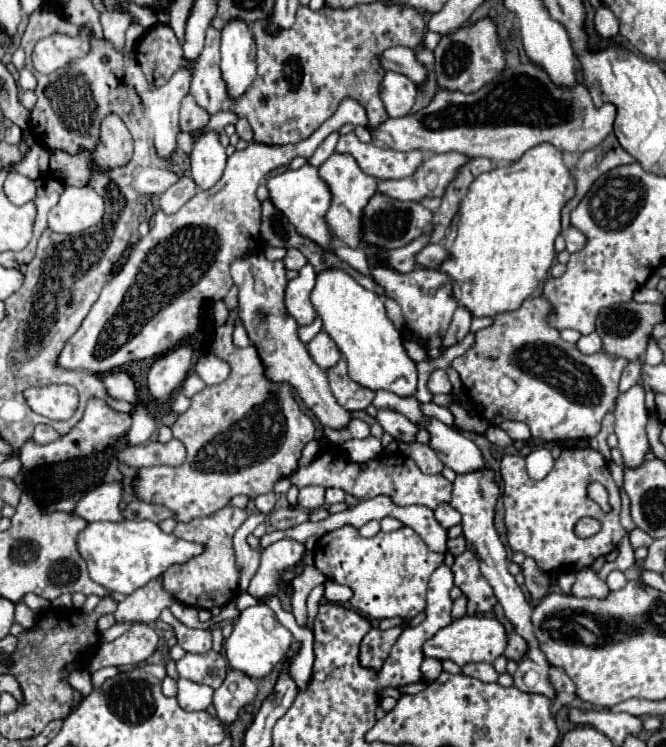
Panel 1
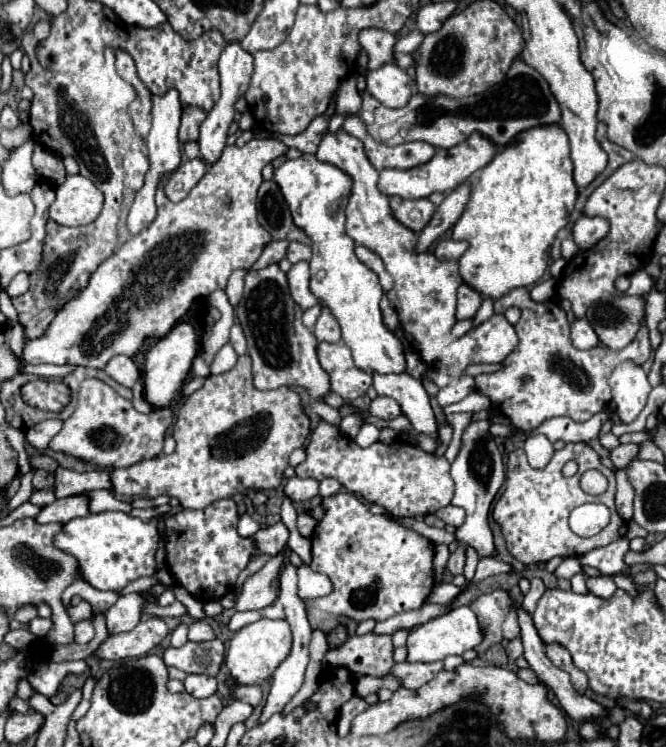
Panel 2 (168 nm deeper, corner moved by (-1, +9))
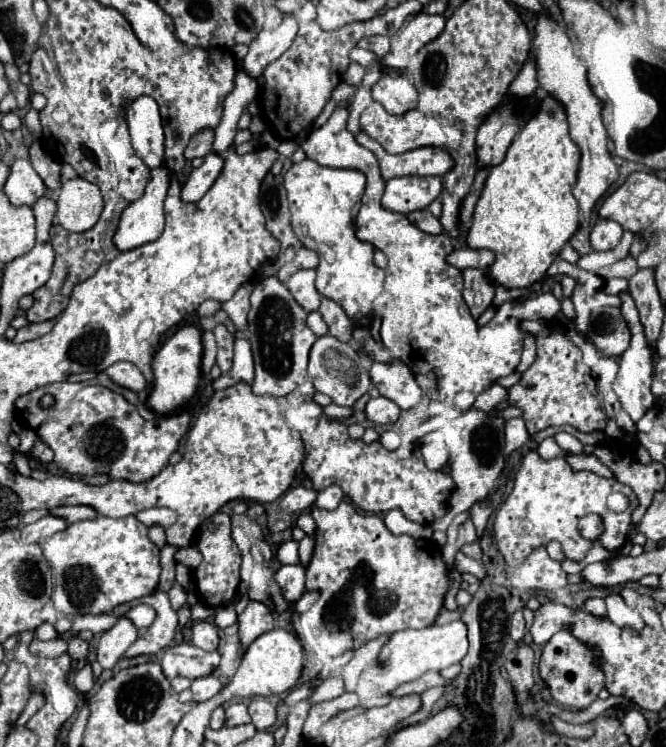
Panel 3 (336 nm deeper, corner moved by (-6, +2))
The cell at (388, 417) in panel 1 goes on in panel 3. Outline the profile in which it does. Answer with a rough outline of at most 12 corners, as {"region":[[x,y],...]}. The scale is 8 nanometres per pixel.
{"region":[[386,397],[368,401],[366,415],[378,425],[392,425],[400,407]]}

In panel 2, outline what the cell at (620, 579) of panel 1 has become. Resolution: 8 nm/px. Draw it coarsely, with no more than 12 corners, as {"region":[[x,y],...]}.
{"region":[[613,574],[613,582],[635,596],[637,588],[627,574]]}

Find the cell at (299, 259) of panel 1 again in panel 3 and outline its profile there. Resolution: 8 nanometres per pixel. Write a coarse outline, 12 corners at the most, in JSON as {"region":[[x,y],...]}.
{"region":[[300,247],[294,257],[298,269],[316,269],[318,253]]}

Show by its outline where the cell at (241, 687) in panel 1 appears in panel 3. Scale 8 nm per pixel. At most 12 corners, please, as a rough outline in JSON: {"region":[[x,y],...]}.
{"region":[[264,697],[248,705],[252,723],[266,731],[276,721],[276,709]]}

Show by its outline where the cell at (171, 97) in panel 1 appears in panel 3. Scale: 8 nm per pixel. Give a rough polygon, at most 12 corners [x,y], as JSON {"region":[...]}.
{"region":[[154,169],[144,195],[122,211],[118,251],[156,241],[164,231],[168,169]]}

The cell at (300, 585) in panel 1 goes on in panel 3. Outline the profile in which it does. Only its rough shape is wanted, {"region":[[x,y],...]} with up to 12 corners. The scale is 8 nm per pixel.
{"region":[[282,543],[276,559],[280,563],[300,563],[298,543]]}

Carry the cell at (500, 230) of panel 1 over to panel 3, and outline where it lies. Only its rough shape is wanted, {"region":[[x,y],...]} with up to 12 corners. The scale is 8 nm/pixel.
{"region":[[564,105],[490,167],[466,237],[530,287],[576,233]]}

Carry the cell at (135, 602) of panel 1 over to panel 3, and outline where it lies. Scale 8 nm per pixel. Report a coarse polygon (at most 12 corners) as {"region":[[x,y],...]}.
{"region":[[130,619],[102,633],[98,663],[112,669],[126,649],[136,641]]}

